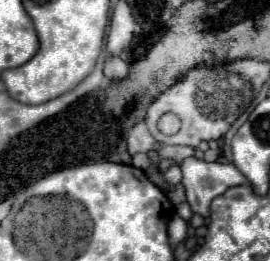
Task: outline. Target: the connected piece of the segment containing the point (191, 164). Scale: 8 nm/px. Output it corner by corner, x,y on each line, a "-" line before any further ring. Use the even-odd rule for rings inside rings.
198,157
182,161
182,185
194,213
210,217
210,203
226,189
244,185
246,177
232,163
208,163

